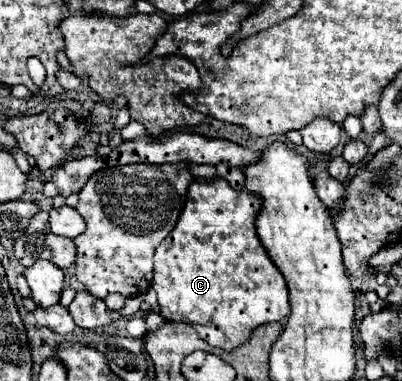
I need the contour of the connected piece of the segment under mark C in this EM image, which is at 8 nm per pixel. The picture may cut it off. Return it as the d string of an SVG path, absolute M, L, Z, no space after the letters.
M225 178L193 180L175 228L155 250L155 278L151 286L159 298L159 314L165 320L197 324L199 338L203 338L209 346L231 350L247 342L251 330L259 324L279 322L291 312L285 278L273 260L269 260L269 254L255 230L261 206L261 196L249 190L235 190Z

